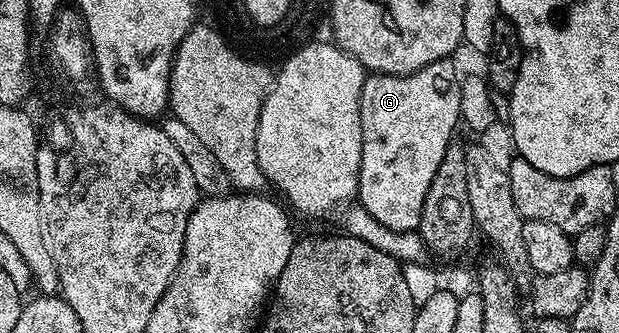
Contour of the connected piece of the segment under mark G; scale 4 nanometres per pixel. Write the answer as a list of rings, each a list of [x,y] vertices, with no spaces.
[[[388,73],[368,76],[361,87],[363,154],[359,168],[358,204],[365,211],[369,211],[369,215],[373,215],[377,223],[393,231],[410,233],[418,230],[425,195],[428,194],[429,185],[446,149],[453,142],[455,125],[459,124],[459,112],[456,109],[415,109],[415,89],[411,89],[411,81]]]

